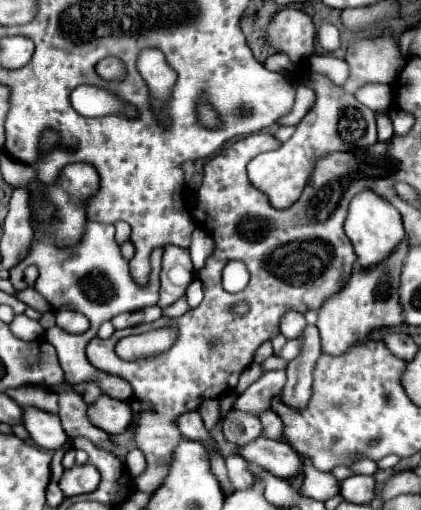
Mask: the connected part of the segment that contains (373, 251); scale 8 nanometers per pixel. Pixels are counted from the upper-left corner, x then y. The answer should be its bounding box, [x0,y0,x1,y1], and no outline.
[345,191,405,269]

